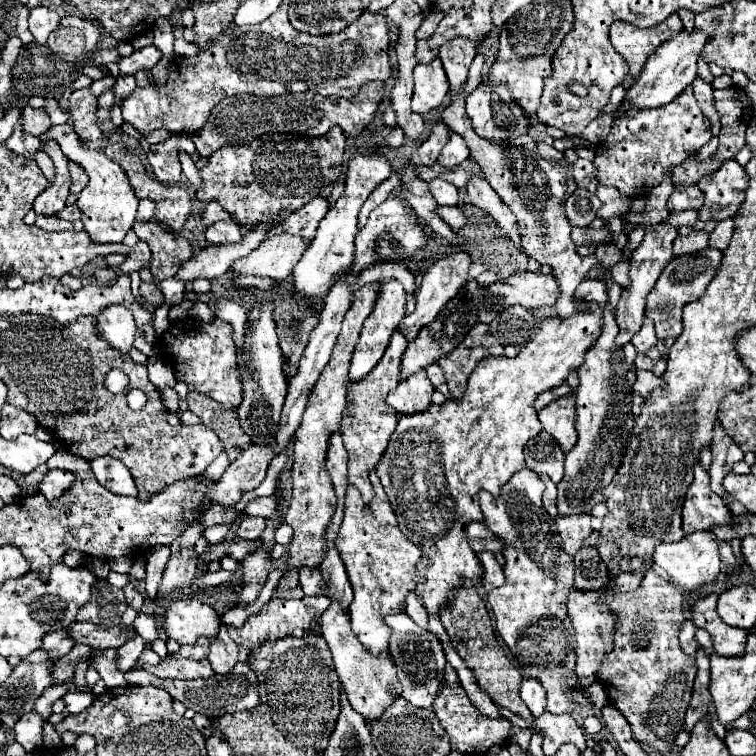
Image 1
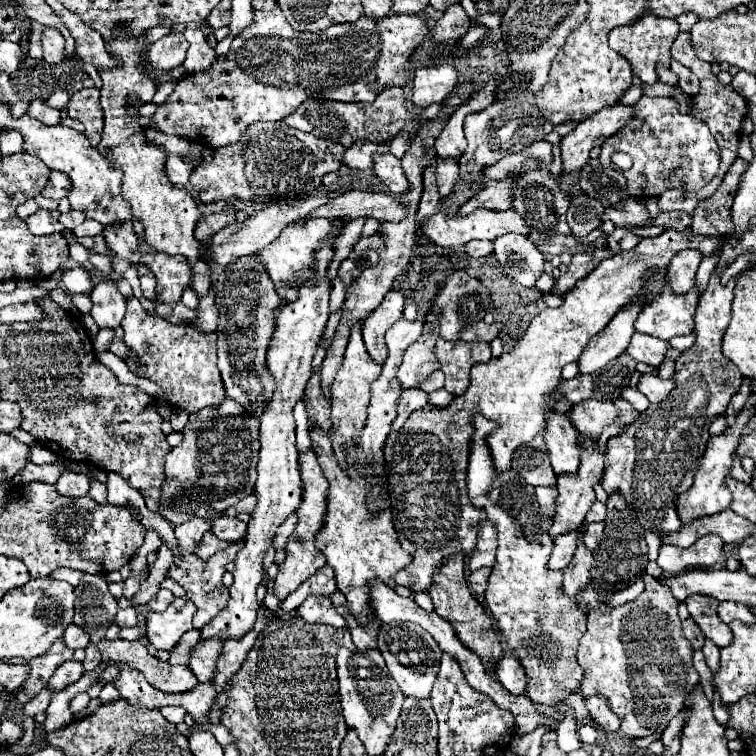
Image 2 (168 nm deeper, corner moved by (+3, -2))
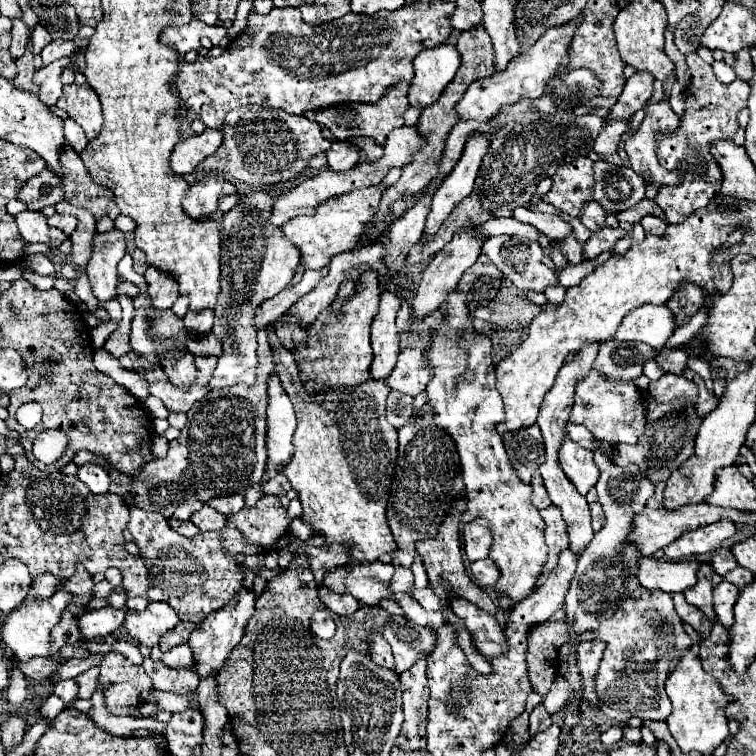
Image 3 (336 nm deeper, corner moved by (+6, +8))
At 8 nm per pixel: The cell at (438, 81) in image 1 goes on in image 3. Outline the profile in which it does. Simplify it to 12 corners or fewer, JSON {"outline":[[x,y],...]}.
{"outline":[[455,46],[421,50],[409,104],[433,104],[459,68]]}

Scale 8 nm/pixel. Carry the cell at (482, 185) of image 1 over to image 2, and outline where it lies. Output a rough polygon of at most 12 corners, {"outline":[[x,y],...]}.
{"outline":[[520,234],[494,240],[494,258],[520,286],[534,288],[544,256]]}

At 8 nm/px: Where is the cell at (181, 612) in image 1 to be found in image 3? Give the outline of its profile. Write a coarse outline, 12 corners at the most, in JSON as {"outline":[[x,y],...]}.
{"outline":[[165,602],[147,610],[129,610],[127,632],[145,646],[179,624],[177,612]]}

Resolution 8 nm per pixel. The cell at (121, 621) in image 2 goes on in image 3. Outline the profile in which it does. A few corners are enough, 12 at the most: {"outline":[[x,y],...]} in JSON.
{"outline":[[125,608],[91,610],[79,618],[81,636],[93,640],[123,624]]}

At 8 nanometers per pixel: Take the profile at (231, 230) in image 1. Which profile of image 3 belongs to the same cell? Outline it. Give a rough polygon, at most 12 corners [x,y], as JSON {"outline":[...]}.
{"outline":[[223,178],[189,188],[183,210],[195,220],[217,212],[223,194],[237,188]]}

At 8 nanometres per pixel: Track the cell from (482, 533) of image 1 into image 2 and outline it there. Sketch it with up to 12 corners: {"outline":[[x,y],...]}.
{"outline":[[484,520],[468,568],[494,566],[496,528]]}

